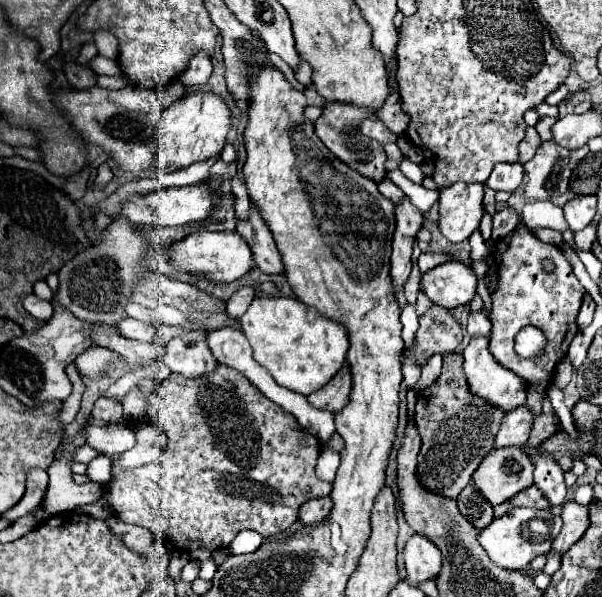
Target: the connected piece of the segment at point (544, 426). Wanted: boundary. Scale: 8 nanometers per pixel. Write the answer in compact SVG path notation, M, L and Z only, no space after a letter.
M538 415L534 419L534 425L532 425L532 431L530 431L530 437L526 441L528 447L538 447L544 439L552 437L556 433L556 419L552 415Z

